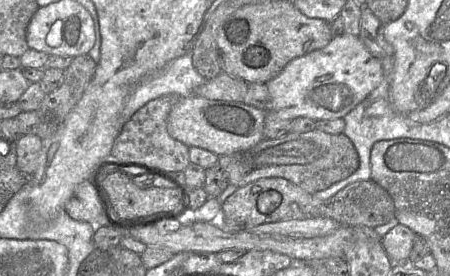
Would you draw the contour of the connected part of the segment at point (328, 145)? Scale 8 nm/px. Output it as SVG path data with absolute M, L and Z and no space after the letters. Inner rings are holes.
M318 129L291 132L277 139L263 139L255 146L219 156L218 165L230 185L242 187L261 178L281 177L314 195L352 175L359 167L359 155L343 133L329 134Z

